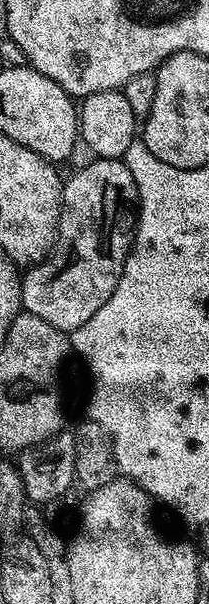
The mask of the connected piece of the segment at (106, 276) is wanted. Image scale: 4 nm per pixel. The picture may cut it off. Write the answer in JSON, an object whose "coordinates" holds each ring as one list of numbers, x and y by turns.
{"coordinates":[[114,157,91,159,84,169,79,169,71,178,66,178,63,181,63,204,59,207,59,232,53,252,38,265,30,266,21,277,23,309,37,315,37,319,45,319,45,323,68,335,81,327,81,323,86,323,95,312,101,311,105,299,113,295,131,253,138,204,137,183,133,183,133,175,129,175,126,160]]}

